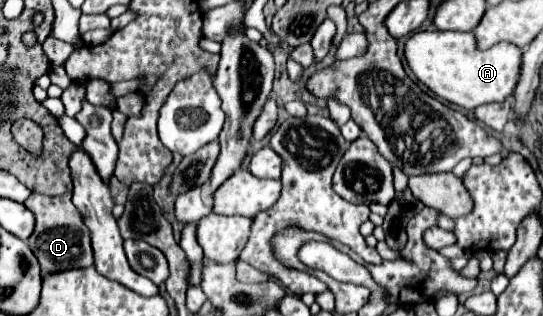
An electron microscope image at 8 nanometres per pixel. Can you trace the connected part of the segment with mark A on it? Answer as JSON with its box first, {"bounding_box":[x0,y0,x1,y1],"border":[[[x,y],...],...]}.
{"bounding_box":[404,30,522,110],"border":[[[432,30],[412,34],[404,46],[404,56],[414,76],[436,96],[466,110],[474,110],[488,102],[502,102],[512,94],[520,72],[522,50],[508,42],[500,42],[482,52],[476,50],[476,40],[470,32]]]}

